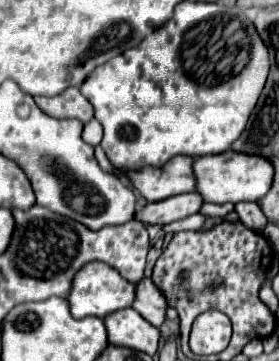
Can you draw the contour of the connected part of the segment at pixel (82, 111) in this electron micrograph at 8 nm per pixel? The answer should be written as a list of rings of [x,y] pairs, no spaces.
[[[76,86],[66,88],[62,94],[46,98],[46,96],[34,96],[34,102],[42,112],[54,118],[76,118],[80,122],[88,122],[94,118],[94,110],[90,102],[80,94]]]

